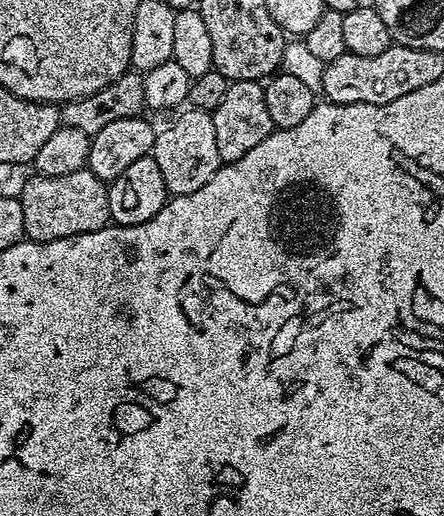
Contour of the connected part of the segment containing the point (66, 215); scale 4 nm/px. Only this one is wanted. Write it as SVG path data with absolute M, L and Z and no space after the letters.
M85 168L81 171L73 171L69 175L57 175L56 177L34 176L24 183L23 193L18 194L21 211L25 211L26 240L52 241L107 228L111 221L109 199L107 198L108 186L101 179L97 179L97 175L93 175L90 169Z

